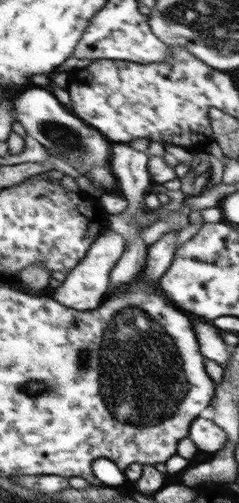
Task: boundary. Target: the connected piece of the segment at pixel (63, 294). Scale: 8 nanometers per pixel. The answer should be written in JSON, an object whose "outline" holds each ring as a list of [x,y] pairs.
{"outline":[[[109,230],[107,234],[99,235],[83,261],[79,262],[74,270],[67,272],[66,279],[56,285],[51,296],[64,304],[64,307],[70,307],[76,311],[92,311],[100,307],[108,295],[107,289],[111,269],[122,257],[125,246],[125,237],[115,231]]]}

